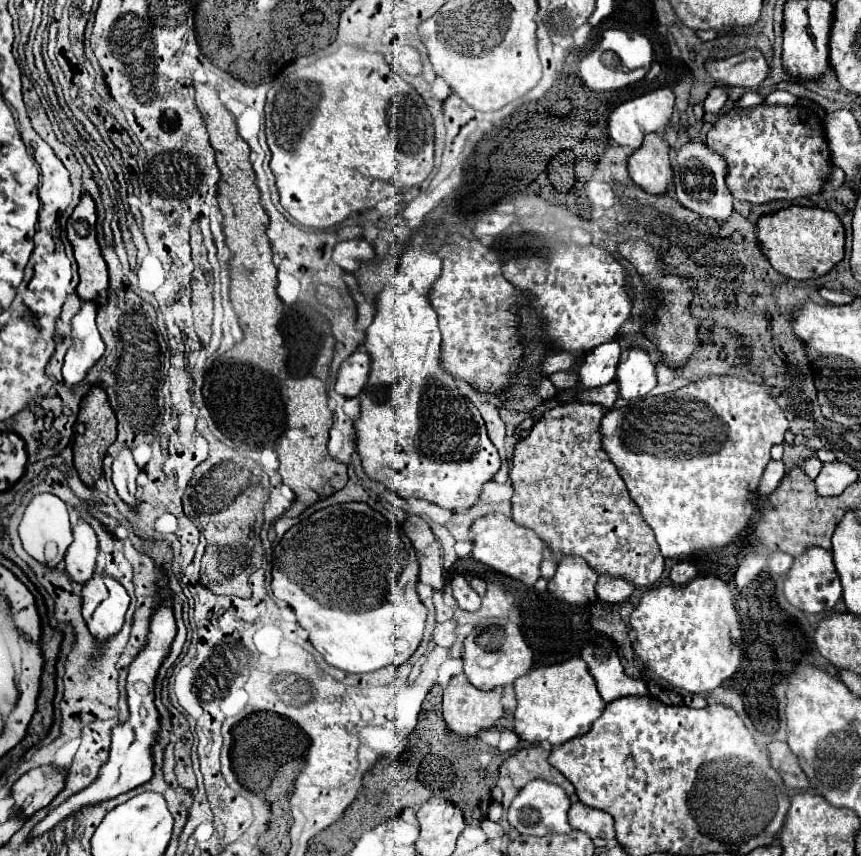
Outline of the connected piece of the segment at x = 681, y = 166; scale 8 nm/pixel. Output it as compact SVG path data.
M687 143L679 149L673 157L673 171L675 171L675 185L673 195L679 199L681 205L695 211L705 219L727 221L733 215L733 195L725 185L725 163L719 155L715 155L703 143Z

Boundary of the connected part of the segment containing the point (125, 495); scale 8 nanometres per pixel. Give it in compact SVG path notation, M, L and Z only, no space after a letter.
M121 447L119 453L113 457L113 485L119 497L133 505L135 499L135 479L139 475L139 467L131 455L131 447Z

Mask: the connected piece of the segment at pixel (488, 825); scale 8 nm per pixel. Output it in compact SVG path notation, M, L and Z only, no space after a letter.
M488 819L481 822L481 828L489 839L501 838L504 835L502 827L498 823Z

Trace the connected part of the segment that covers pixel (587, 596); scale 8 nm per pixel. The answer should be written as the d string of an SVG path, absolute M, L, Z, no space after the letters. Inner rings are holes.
M563 559L547 589L565 603L589 605L597 599L595 583L597 575L583 563L583 559Z

